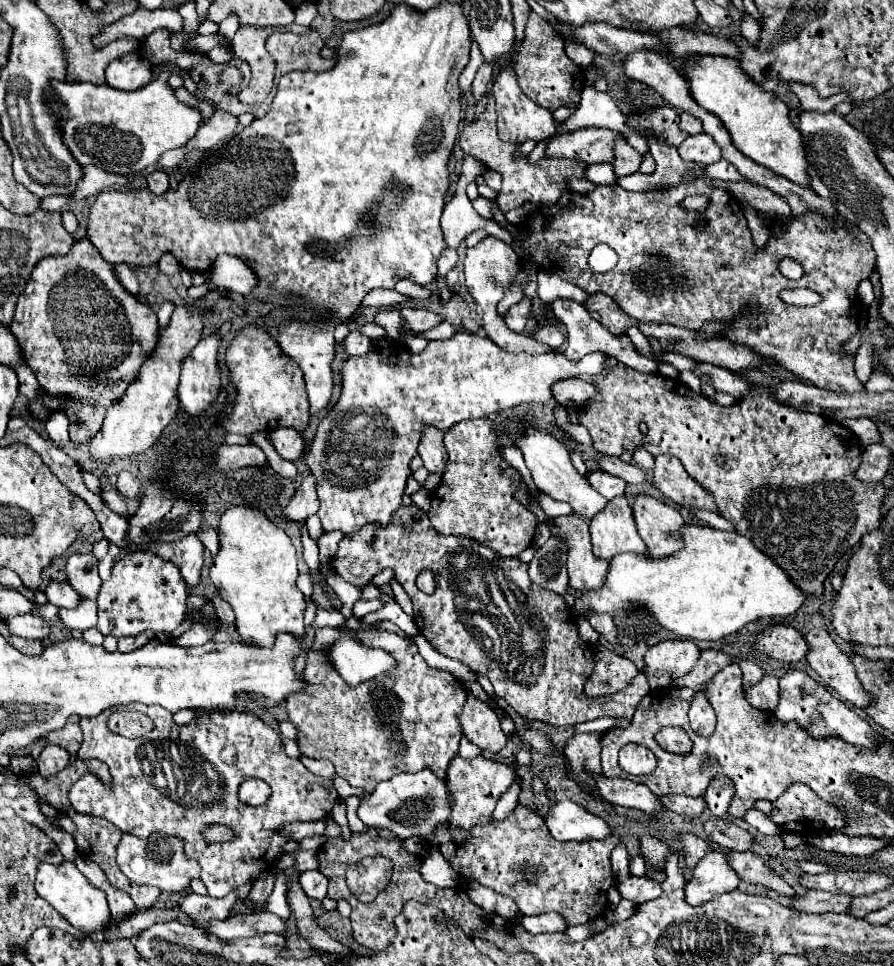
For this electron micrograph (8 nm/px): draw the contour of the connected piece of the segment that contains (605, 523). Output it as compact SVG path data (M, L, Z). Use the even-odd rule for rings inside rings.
M615 497L605 511L591 519L591 541L595 557L611 561L619 553L647 555L647 547L637 533L627 497Z

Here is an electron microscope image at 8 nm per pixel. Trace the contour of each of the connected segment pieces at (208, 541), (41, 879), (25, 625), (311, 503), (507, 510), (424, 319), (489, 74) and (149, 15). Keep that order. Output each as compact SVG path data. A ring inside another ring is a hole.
M201 531L197 533L197 537L203 541L203 545L211 551L211 555L215 557L217 551L219 551L219 539L217 539L217 533L215 531Z
M63 861L61 865L49 865L49 863L39 865L35 889L47 903L51 903L57 909L57 913L61 913L75 929L83 931L85 935L89 935L89 937L103 935L109 929L111 913L109 913L109 907L107 907L105 893L101 889L89 885L89 881L75 867L75 863Z
M19 615L19 617L9 617L5 619L9 631L17 637L23 637L23 639L37 639L37 641L43 641L45 637L49 637L49 621L45 621L43 617L39 615Z
M305 475L303 485L295 491L287 507L281 511L281 517L285 521L301 523L307 517L315 515L317 509L319 509L319 499L317 499L317 489L315 489L315 479L311 475Z
M473 419L473 421L461 421L453 429L445 433L445 449L449 453L447 469L445 475L431 495L431 509L429 509L429 519L433 529L441 535L459 535L459 537L469 537L499 555L505 557L517 557L523 553L527 547L531 547L535 527L537 527L537 517L527 511L517 499L513 499L513 493L517 491L517 483L521 481L519 471L515 471L499 451L501 445L495 439L495 425L489 419Z
M401 309L401 315L409 323L409 327L417 333L425 333L425 331L429 331L441 323L439 315L425 311L425 309Z
M483 63L483 65L477 69L475 81L473 81L473 95L475 95L475 97L481 97L481 95L487 93L489 83L491 83L491 79L493 79L493 73L495 73L495 63Z
M137 9L133 15L127 15L119 21L115 21L113 25L107 25L107 29L103 29L101 37L93 39L95 47L107 45L123 35L129 37L145 37L161 27L167 27L171 33L177 33L183 29L183 21L181 15L177 13L177 9Z

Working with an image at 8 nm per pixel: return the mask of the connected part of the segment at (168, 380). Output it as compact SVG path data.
M175 307L171 315L171 323L165 331L159 333L155 353L153 357L149 357L149 361L145 361L139 379L129 385L121 401L113 403L113 407L107 409L101 431L89 441L87 447L95 465L111 465L131 455L143 453L159 439L161 431L175 417L179 409L179 399L177 399L177 385L179 385L179 371L181 371L179 365L185 357L189 357L189 353L201 339L203 311L205 309L201 307L191 307L191 309Z

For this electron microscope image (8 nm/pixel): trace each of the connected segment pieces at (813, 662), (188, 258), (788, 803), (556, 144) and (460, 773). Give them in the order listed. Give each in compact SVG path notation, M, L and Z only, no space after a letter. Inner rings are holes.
M807 633L805 637L811 647L807 661L823 679L823 683L855 707L869 707L873 703L873 695L865 693L863 685L857 679L853 663L849 661L849 655L839 651L831 633Z
M445 1L445 3L441 3L441 5L439 5L439 7L435 7L435 9L429 9L429 11L427 11L427 13L419 13L419 11L413 11L413 9L409 9L409 7L407 7L407 5L397 5L397 7L395 7L395 9L393 9L393 11L391 11L391 15L389 15L389 17L387 17L387 19L385 19L385 21L383 21L383 23L379 23L379 25L371 25L371 27L365 27L365 29L359 29L359 31L347 31L347 33L345 33L345 35L343 35L343 41L341 41L341 47L339 47L339 55L337 55L337 57L339 57L339 59L337 59L337 63L335 63L335 67L333 67L333 69L331 69L331 71L325 71L325 73L313 73L313 71L291 71L291 73L287 73L287 75L283 75L283 77L281 77L281 79L279 79L279 85L277 85L277 93L275 93L275 99L273 99L273 105L271 105L271 109L269 109L269 113L267 113L267 115L265 115L265 117L261 117L261 119L255 119L255 121L253 121L253 123L251 123L251 125L249 125L249 127L245 127L245 129L243 129L243 131L241 131L241 133L237 133L237 135L235 135L235 137L231 137L231 139L229 139L229 141L225 141L225 143L223 143L223 145L221 145L221 147L217 147L217 149L215 149L215 151L211 151L211 153L209 153L209 155L205 155L205 157L203 157L203 159L201 159L201 163L197 163L197 165L195 165L195 167L193 167L193 169L191 169L191 171L185 171L185 173L183 173L183 179L181 179L181 181L179 181L179 187L177 187L177 189L167 189L167 191L165 191L165 195L155 195L155 193L151 193L151 191L149 191L149 189L147 189L147 187L141 187L141 189L105 189L105 191L101 191L101 193L99 193L99 195L97 195L97 199L95 199L95 203L93 203L93 207L91 207L91 217L89 217L89 227L87 227L87 235L89 235L89 239L91 239L91 241L93 241L93 245L95 245L95 247L97 247L97 249L99 249L99 253L101 253L101 257L103 257L103 259L105 259L105 261L109 261L109 263L113 263L113 265L115 265L115 263L127 263L127 265L139 265L139 267L141 267L141 265L143 265L143 267L145 267L145 265L153 265L153 263L157 263L157 261L159 261L159 259L161 259L161 255L165 255L165 253L171 253L171 255L175 255L175 259L177 259L177 261L179 261L179 263L181 263L181 265L183 265L183 267L185 267L185 269L187 269L187 271L195 271L195 273L201 273L201 271L205 271L205 269L209 269L209 267L211 267L211 263L213 263L213 261L215 261L215 259L217 259L217 255L221 255L221 253L229 253L229 255L235 255L235 257L239 257L239 259L241 259L241 261L245 261L245 263L247 263L247 267L249 267L249 269L251 269L251 271L253 271L253 273L255 273L255 277L257 277L257 281L259 281L259 283L257 283L257 287L255 287L255 289L251 289L251 293L249 293L249 295L251 295L251 299L253 299L253 301L257 301L257 303L267 303L267 305L271 305L271 307L273 307L273 309L279 309L279 307L291 307L291 309L307 309L307 307L309 307L309 309L311 309L311 311L313 311L313 313L315 313L315 323L313 323L313 325L309 325L309 323L297 323L297 321L295 321L295 319L293 319L293 317L291 317L291 321L287 321L287 323L279 323L279 325L271 325L271 323L269 323L269 335L273 335L273 339L275 339L275 341L277 341L277 343L279 343L279 347L281 347L281 349L283 349L283 353L285 353L285 355L289 355L289 357L291 357L291 359L293 359L293 361L295 361L295 363L297 363L297 365L299 365L299 367L301 367L301 371L303 371L303 375L305 375L305 385L307 385L307 393L309 393L309 403L311 403L311 415L315 415L315 413L319 413L319 411L321 411L321 409L323 409L323 407L327 407L327 403L329 403L329 397L331 397L331 389L333 389L333 379L331 379L331 375L333 375L333 373L331 373L331 361L333 361L333 355L335 355L335 347L333 347L333 345L335 345L335 337L333 337L333 335L329 335L329 331L331 331L331 329L333 329L333 327L335 327L335 325L339 325L339 323L345 323L345 321L347 321L347 319L349 319L349 315L351 315L351 313L353 313L353 311L355 311L355 307L359 307L359 305L361 305L361 301L363 301L363 297L365 297L365 295L367 295L367 293L369 293L369 291L371 291L371 289L375 289L375 287L381 287L381 289L393 289L393 287L395 287L395 283L397 283L397 281L399 281L399 279L411 279L411 281L415 281L415 283L419 283L419 285L429 285L429 283L433 283L433 281L435 281L435 277L437 277L437 259L439 259L439 255L441 255L441 249L445 249L445 239L443 239L443 231L441 231L441 227L439 227L439 217L441 217L441 211L443 211L443 199L445 199L445 191L447 191L447 187L449 187L449 171L447 171L447 163L449 163L449 157L451 157L451 151L453 151L453 145L455 145L455 139L457 139L457 133L459 133L459 123L461 123L461 89L459 89L459 75L461 75L461 71L463 71L463 69L465 69L465 65L467 65L467 63L469 63L469 45L471 45L471 33L469 33L469 25L467 25L467 19L465 19L465 15L463 15L463 7L461 7L461 5L455 5L455 3L447 3L447 1ZM279 297L281 297L281 299L285 299L285 297L287 297L287 299L289 299L289 297L301 297L301 299L305 299L305 301L307 301L307 307L303 307L303 305L299 305L299 303L287 303L287 301L277 301L277 299L279 299Z
M791 785L785 789L783 797L771 803L773 809L769 819L785 831L799 833L799 823L805 823L805 829L813 831L833 831L843 833L845 817L841 811L827 801L821 801L807 785Z
M597 127L579 129L573 133L553 137L547 145L545 155L577 159L587 165L601 163L601 161L613 161L617 137L619 133L609 131L609 129L597 129Z
M483 755L471 759L471 761L455 757L449 763L449 769L447 769L447 781L449 781L447 785L449 785L451 797L455 799L453 811L451 811L451 817L449 817L449 825L459 827L459 829L471 829L475 825L487 825L499 797L517 779L519 779L519 775L515 773L513 767L509 767L505 763L497 763L493 759L485 759Z

